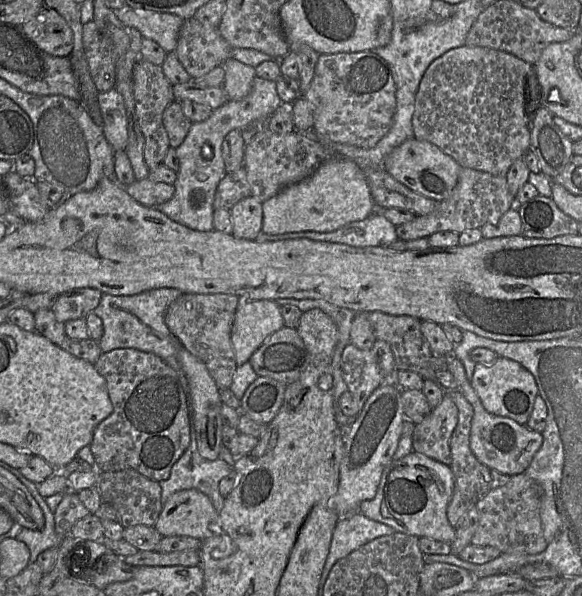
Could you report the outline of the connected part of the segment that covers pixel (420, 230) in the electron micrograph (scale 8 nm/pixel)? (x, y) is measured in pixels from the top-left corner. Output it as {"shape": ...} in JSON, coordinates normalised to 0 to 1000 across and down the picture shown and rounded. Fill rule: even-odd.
{"shape":[[[792,280],[787,307],[773,329],[751,337],[749,349],[734,361],[713,362],[706,371],[680,379],[684,401],[703,404],[735,399],[758,388],[794,391],[801,386],[826,383],[835,374],[852,376],[863,359],[885,344],[885,332],[875,322],[868,295],[854,295],[838,289]]]}

